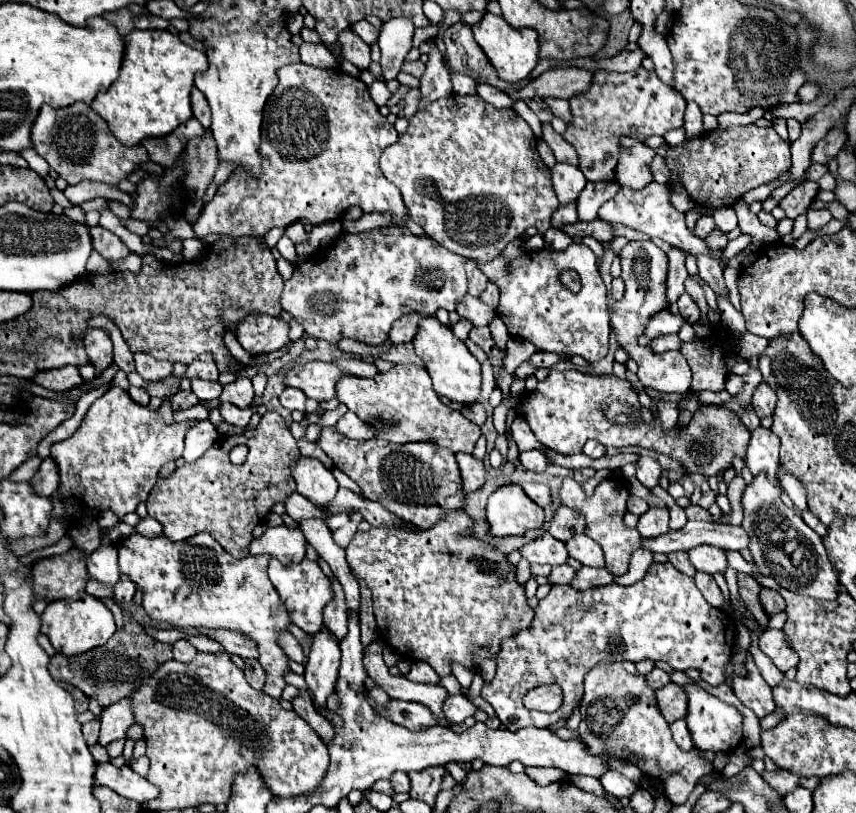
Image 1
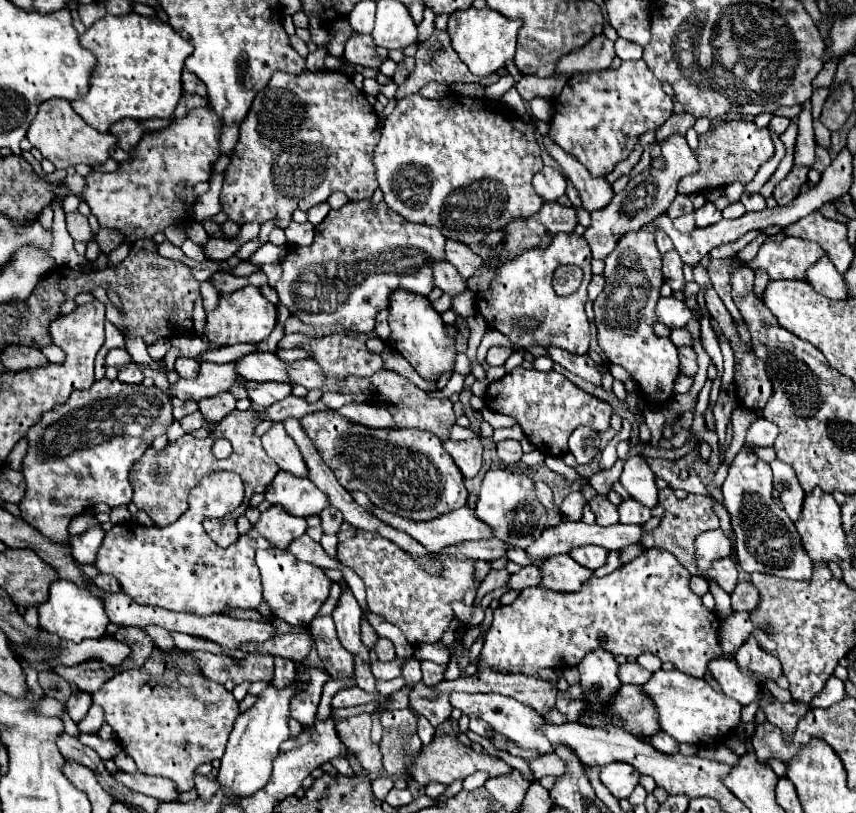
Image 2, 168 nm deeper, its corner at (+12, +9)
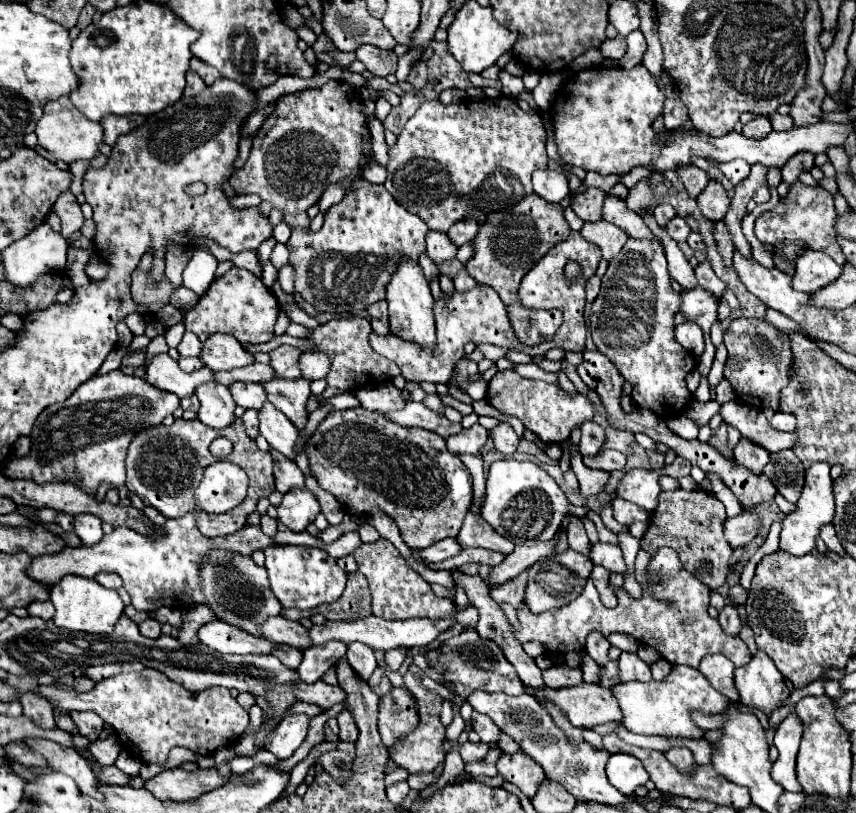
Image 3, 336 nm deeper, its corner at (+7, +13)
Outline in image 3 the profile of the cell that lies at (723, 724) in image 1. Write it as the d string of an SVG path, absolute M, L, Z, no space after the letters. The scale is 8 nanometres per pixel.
M674 666L662 682L620 682L612 688L612 694L622 710L624 728L636 734L702 738L702 730L692 722L690 710L698 710L702 714L720 714L728 706L728 698L716 692L708 680L704 680L704 676L690 666Z

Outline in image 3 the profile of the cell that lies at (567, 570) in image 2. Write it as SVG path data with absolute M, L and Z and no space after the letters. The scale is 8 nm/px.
M566 550L564 554L552 554L548 556L548 560L540 560L540 564L532 564L532 568L528 570L528 584L524 590L526 606L534 614L538 614L548 608L560 608L564 604L570 604L572 600L576 600L576 596L580 596L592 568L594 564L586 556L574 550Z

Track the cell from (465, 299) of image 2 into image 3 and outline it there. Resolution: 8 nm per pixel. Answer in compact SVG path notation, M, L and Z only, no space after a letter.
M462 268L462 270L456 274L456 278L454 278L454 286L456 286L458 292L466 292L466 290L470 290L470 288L476 286L476 280L472 280L472 276Z

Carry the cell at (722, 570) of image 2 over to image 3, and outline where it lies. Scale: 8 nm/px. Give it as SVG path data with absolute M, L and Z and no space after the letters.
M672 490L672 492L660 492L660 500L656 510L652 512L650 524L646 534L640 540L640 548L646 550L650 556L654 556L662 546L668 546L678 552L680 562L684 568L696 576L702 584L716 590L724 584L728 576L728 562L732 548L724 540L722 528L726 520L724 504L710 492L704 490Z

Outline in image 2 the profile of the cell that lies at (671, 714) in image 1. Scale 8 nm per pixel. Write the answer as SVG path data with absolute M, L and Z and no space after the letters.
M621 686L617 692L611 712L623 716L625 726L631 728L631 734L653 736L659 730L659 716L655 704L641 692L641 686Z

